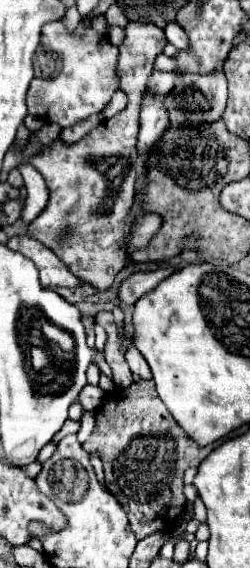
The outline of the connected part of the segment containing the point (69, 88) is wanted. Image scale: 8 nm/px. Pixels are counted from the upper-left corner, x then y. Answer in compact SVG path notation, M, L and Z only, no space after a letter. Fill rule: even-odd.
M53 22L43 28L41 44L45 50L55 52L63 60L63 70L55 78L33 78L27 90L27 110L33 116L47 116L47 122L55 122L61 128L73 126L93 114L99 114L113 92L119 88L119 76L115 74L115 62L119 56L117 46L113 46L105 36L97 34L93 28L79 26L75 34L67 34L63 22Z

